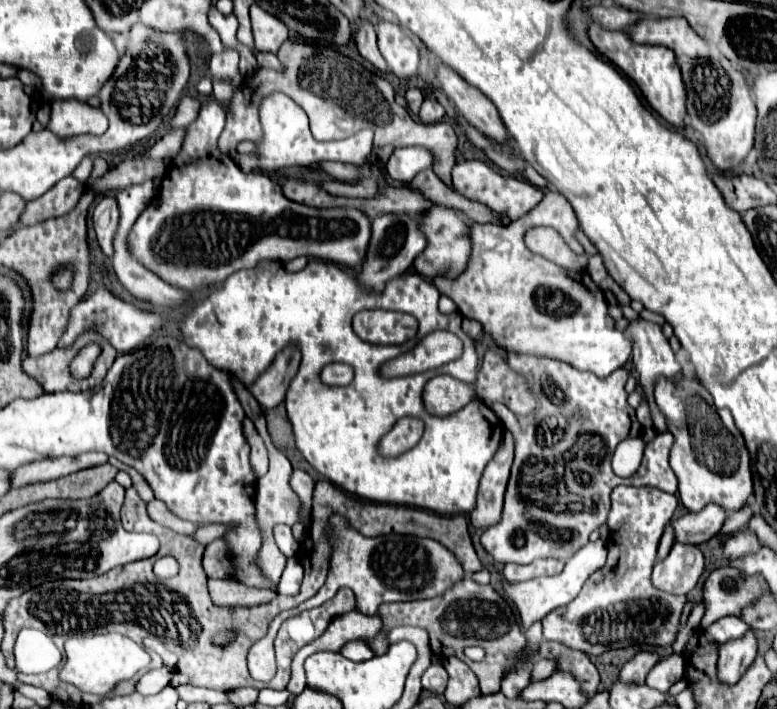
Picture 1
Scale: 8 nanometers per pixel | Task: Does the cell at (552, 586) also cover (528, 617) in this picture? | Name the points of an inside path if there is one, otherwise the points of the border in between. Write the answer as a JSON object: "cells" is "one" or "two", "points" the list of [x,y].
{"cells":"one","points":[[532,610]]}

